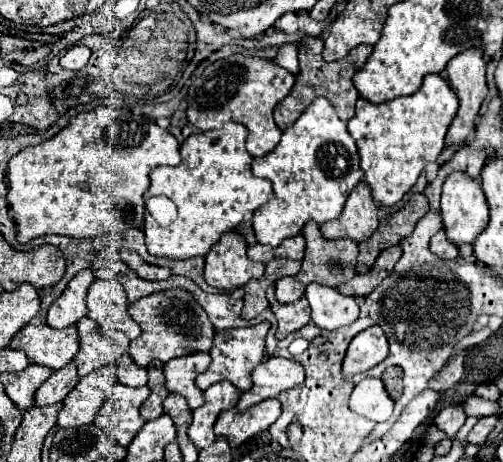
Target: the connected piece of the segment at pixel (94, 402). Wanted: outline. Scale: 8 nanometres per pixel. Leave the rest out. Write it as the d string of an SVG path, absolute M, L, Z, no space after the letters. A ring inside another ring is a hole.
M108 365L82 377L80 383L64 399L64 407L58 413L58 427L90 425L106 397L106 389L114 383L114 373L108 373Z

